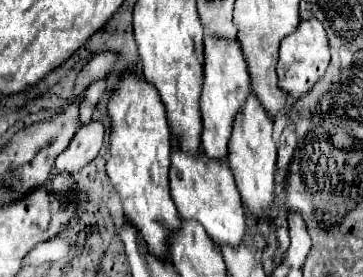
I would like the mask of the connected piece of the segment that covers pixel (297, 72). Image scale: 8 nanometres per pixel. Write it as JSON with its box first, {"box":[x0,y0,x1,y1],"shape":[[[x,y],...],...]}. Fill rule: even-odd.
{"box":[276,19,330,101],"shape":[[[318,19],[302,21],[298,25],[298,29],[292,35],[288,35],[280,45],[280,61],[278,61],[278,67],[276,67],[278,87],[292,101],[298,101],[324,75],[328,63],[330,63],[330,49],[328,49],[328,39],[326,39],[326,31],[324,31],[322,23]]]}

